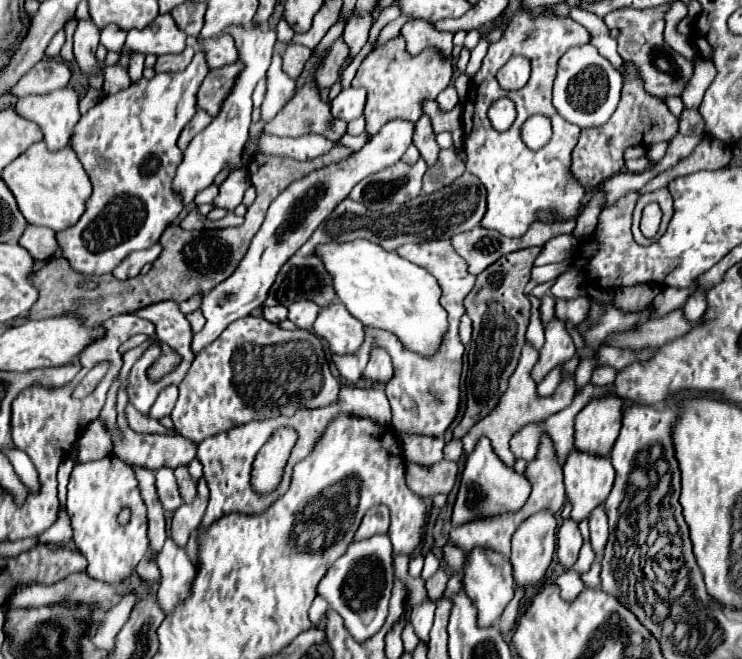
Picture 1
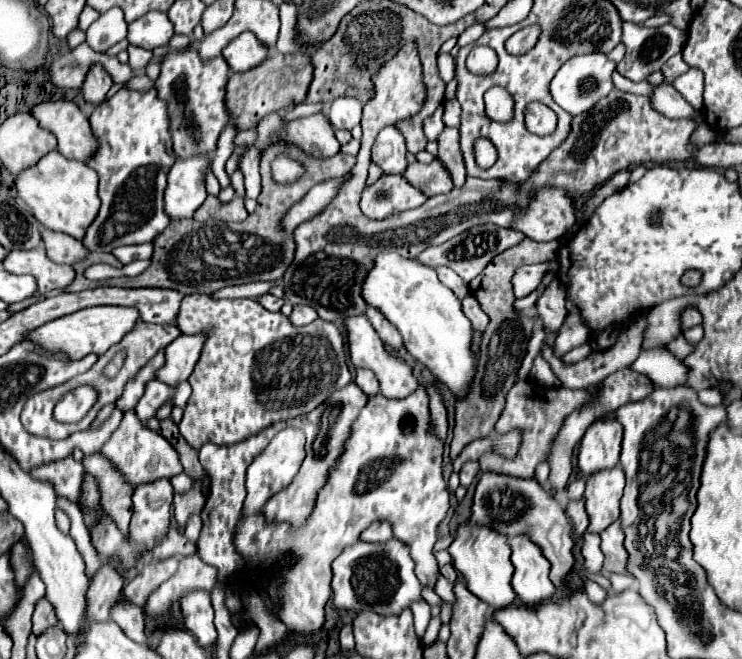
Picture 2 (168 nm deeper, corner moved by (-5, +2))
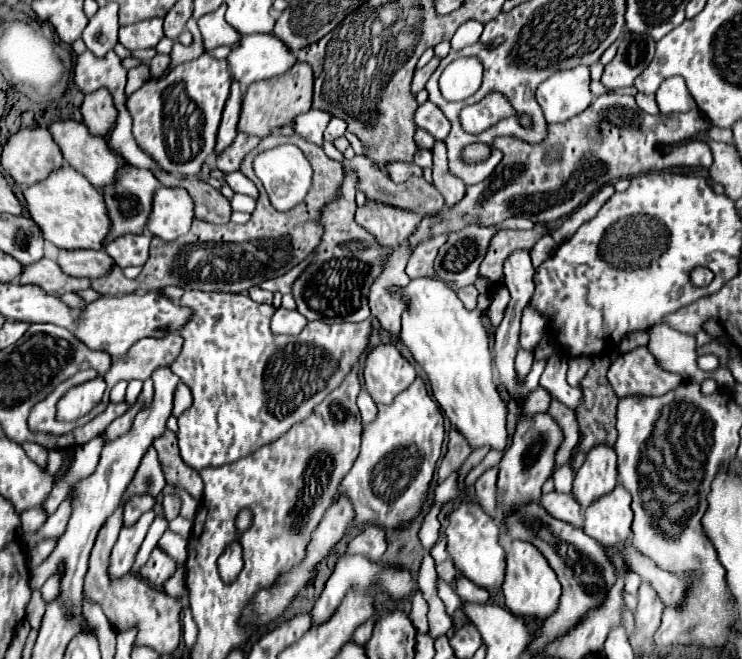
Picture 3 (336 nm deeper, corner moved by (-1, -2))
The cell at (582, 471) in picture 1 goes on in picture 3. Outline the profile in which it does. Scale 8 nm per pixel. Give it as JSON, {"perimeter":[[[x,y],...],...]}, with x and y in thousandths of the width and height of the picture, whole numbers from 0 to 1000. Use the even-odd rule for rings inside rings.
{"perimeter":[[[838,734],[827,741],[827,747],[806,756],[790,774],[787,807],[806,819],[811,829],[825,832],[841,825],[852,810],[852,771],[849,771],[849,750]]]}

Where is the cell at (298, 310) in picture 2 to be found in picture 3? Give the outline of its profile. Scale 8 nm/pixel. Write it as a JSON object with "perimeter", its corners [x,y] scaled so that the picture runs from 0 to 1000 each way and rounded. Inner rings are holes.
{"perimeter":[[[375,467],[364,486],[367,507],[402,507],[412,495],[412,483],[402,470],[385,470]]]}

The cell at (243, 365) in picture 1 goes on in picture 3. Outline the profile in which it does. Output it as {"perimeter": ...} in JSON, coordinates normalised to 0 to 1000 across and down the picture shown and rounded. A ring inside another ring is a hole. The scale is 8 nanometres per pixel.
{"perimeter":[[[253,440],[243,452],[245,464],[261,467],[261,486],[245,498],[248,528],[229,552],[229,561],[259,592],[261,613],[240,634],[240,677],[243,695],[264,716],[280,707],[302,707],[337,692],[348,680],[375,668],[399,640],[412,637],[420,622],[453,592],[480,546],[496,528],[501,507],[501,483],[491,489],[458,489],[437,492],[431,486],[415,489],[402,510],[369,510],[364,504],[364,480],[369,476],[364,461],[348,461],[334,446],[305,443],[272,443]]]}

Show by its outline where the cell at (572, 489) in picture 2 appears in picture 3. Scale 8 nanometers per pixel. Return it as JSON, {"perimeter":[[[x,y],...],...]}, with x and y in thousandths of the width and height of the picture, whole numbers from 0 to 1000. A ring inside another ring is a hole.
{"perimeter":[[[757,704],[747,719],[744,719],[744,728],[747,728],[747,737],[752,747],[768,747],[771,744],[771,710],[768,704]]]}

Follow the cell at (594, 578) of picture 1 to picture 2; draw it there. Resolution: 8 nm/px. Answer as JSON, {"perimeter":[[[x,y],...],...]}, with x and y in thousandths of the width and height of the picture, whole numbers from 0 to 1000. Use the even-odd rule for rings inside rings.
{"perimeter":[[[819,871],[819,880],[825,886],[825,898],[838,898],[852,889],[852,877],[844,871]]]}

